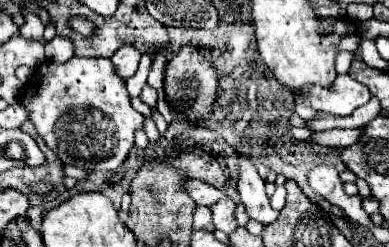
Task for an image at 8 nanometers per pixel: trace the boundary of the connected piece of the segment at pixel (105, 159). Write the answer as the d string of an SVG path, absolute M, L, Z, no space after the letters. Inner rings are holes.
M72 57L66 63L42 63L30 83L26 85L26 95L22 95L20 105L28 111L30 121L36 127L36 133L44 139L44 143L62 159L62 163L76 165L82 169L102 169L114 171L126 159L130 149L134 147L134 133L144 127L144 115L138 113L130 105L130 95L126 91L124 81L120 81L114 71L110 59L84 59Z

